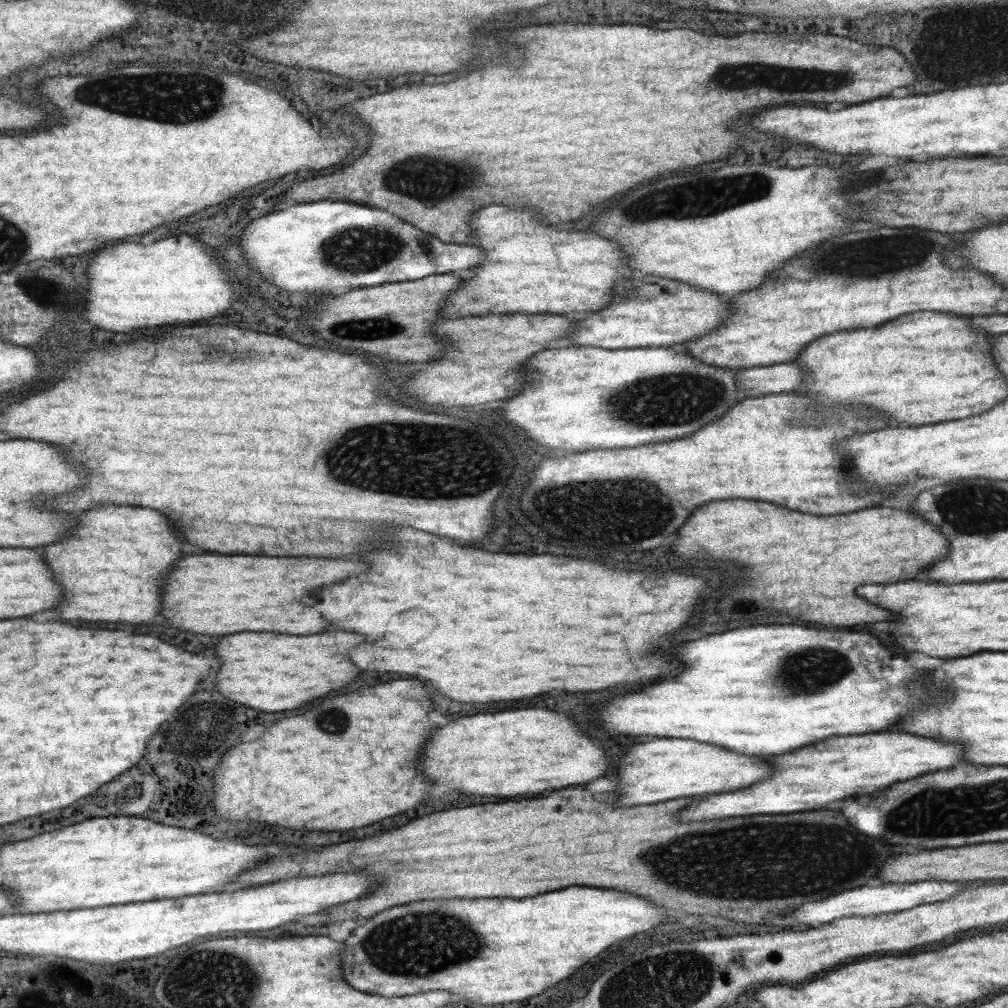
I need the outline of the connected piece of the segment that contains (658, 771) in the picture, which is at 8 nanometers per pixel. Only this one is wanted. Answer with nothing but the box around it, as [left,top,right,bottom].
[619,738,775,806]

